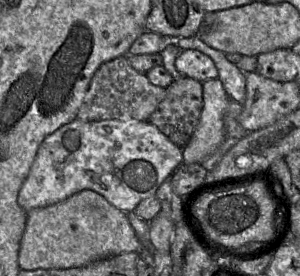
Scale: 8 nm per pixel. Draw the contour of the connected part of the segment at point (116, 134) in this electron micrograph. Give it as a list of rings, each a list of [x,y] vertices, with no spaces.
[[[75,119],[49,134],[40,144],[29,173],[19,191],[18,204],[29,212],[35,208],[59,203],[82,190],[93,190],[110,204],[127,213],[129,222],[142,247],[154,255],[150,241],[150,224],[134,214],[134,209],[143,199],[155,196],[160,185],[182,164],[183,149],[175,145],[149,121],[106,119],[83,121]]]

